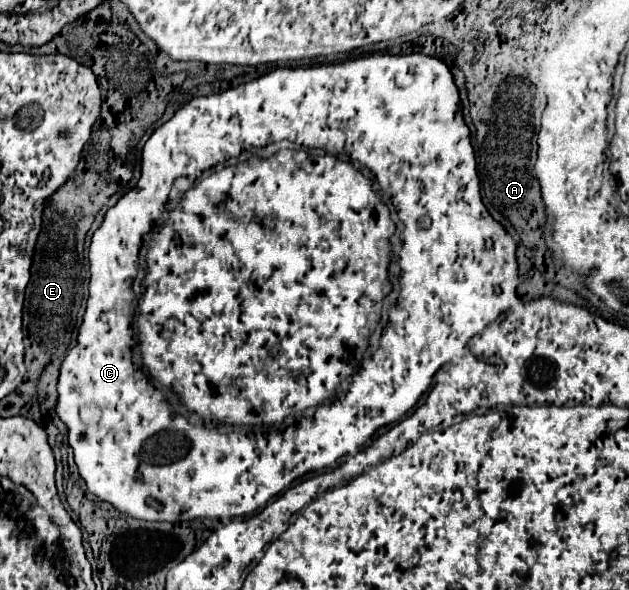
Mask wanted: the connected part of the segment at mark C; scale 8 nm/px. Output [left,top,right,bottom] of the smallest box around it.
[56,53,518,521]

